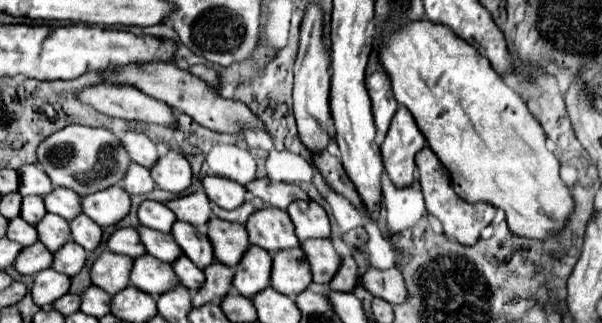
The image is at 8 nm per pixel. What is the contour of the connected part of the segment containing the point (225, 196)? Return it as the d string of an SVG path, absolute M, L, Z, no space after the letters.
M207 176L201 182L203 182L203 190L207 198L225 210L233 210L241 206L245 200L247 190L239 182L233 182L221 176Z

